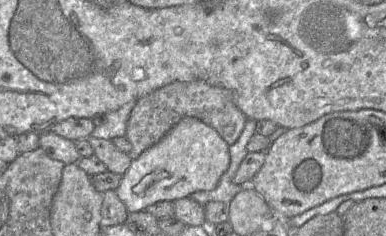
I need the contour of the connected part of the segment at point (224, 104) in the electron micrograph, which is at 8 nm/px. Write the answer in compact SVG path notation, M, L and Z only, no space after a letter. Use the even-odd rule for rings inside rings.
M202 80L175 81L136 101L126 127L126 137L131 143L131 151L128 154L132 159L138 157L187 116L195 117L214 128L229 145L239 139L248 120L236 105L229 89L210 85Z

